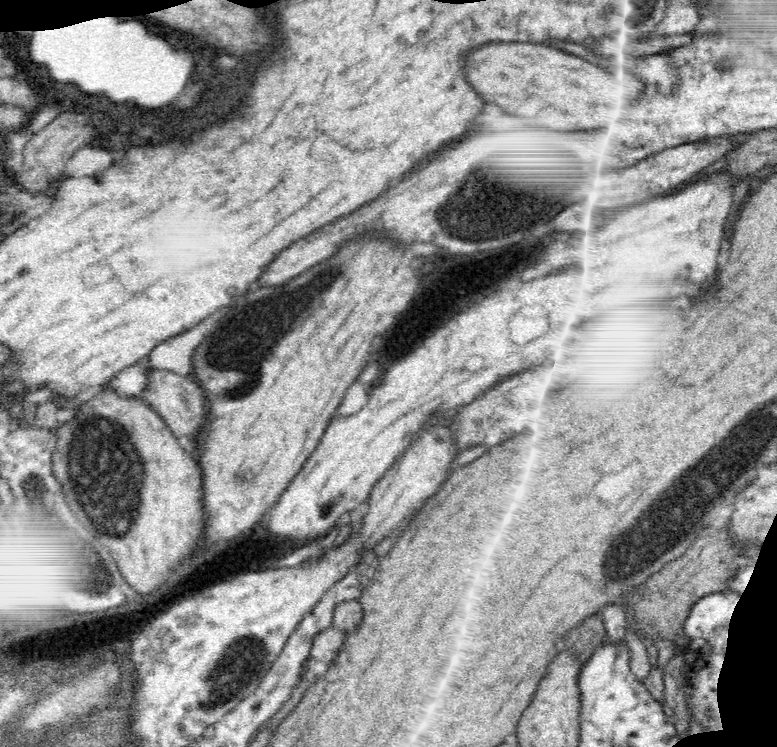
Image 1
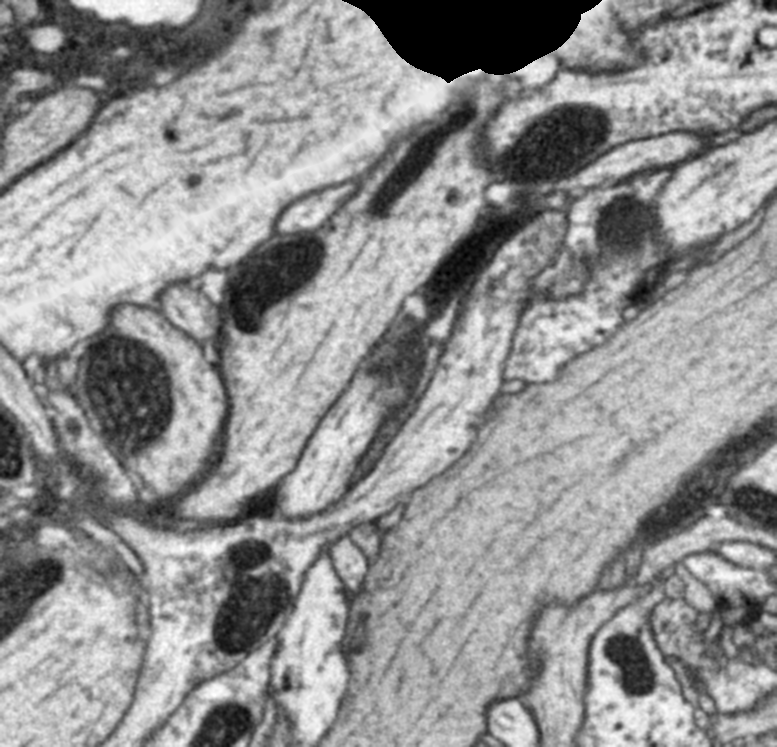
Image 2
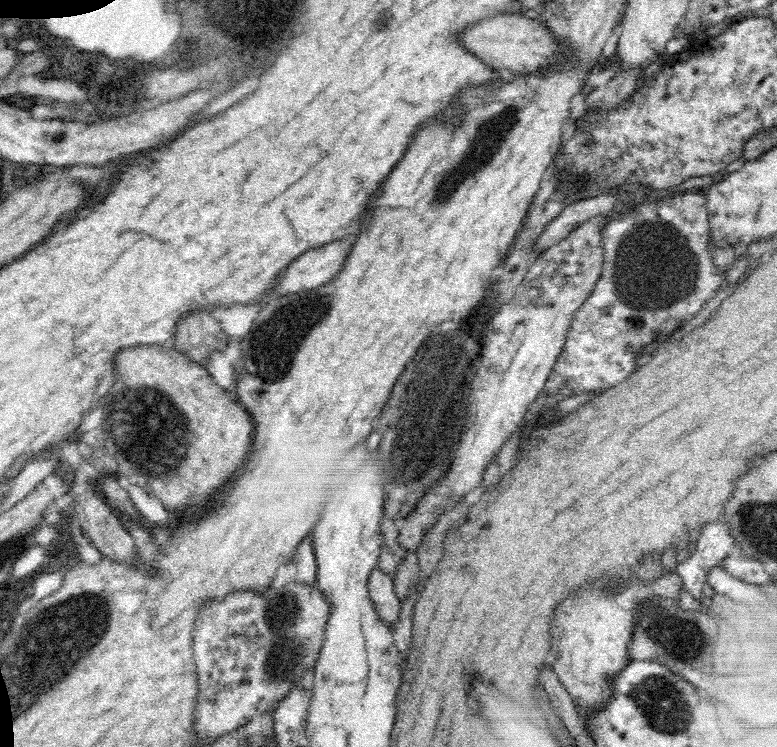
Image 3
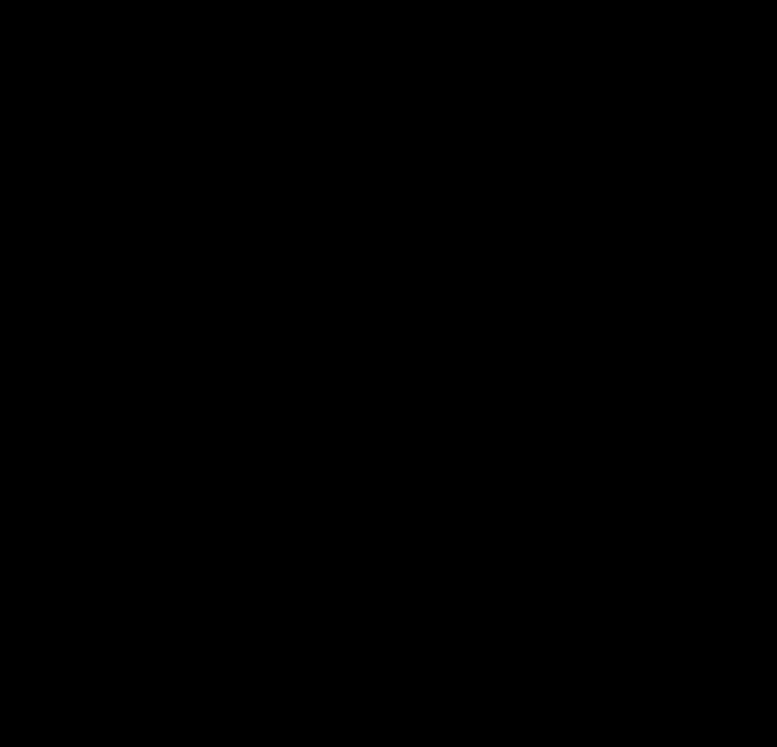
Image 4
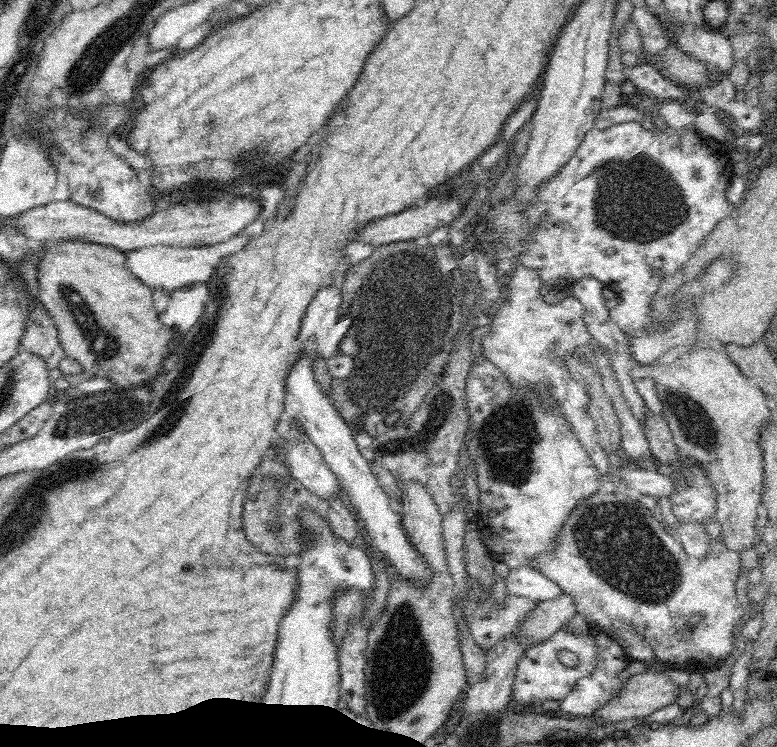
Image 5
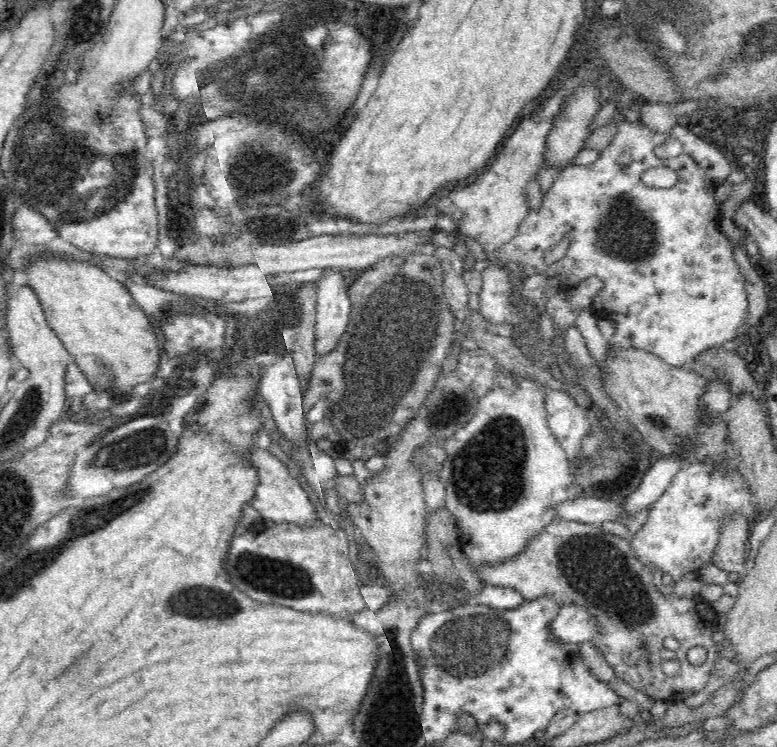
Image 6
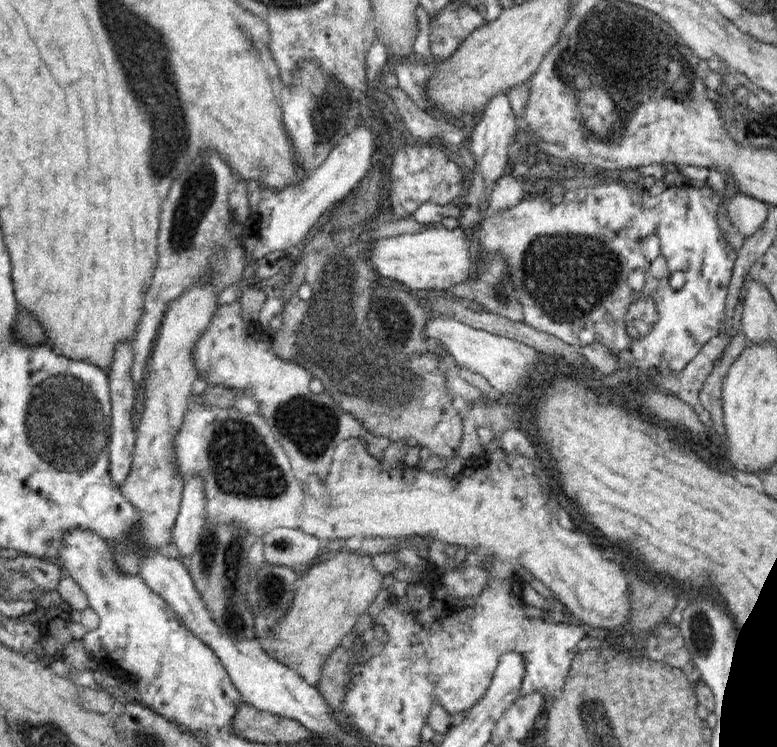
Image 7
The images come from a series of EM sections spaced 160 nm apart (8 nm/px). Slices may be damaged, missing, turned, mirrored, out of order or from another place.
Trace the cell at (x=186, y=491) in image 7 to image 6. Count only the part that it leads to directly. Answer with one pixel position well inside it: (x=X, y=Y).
(x=586, y=510)

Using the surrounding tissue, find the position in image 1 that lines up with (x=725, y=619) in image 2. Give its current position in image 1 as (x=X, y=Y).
(x=703, y=650)

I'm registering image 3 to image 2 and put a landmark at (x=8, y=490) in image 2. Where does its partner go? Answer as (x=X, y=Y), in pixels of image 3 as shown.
(x=43, y=548)

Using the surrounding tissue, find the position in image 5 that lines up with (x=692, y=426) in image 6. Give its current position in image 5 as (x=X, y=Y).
(x=704, y=395)

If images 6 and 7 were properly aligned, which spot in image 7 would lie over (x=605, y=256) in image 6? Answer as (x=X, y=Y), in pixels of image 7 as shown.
(x=435, y=604)

